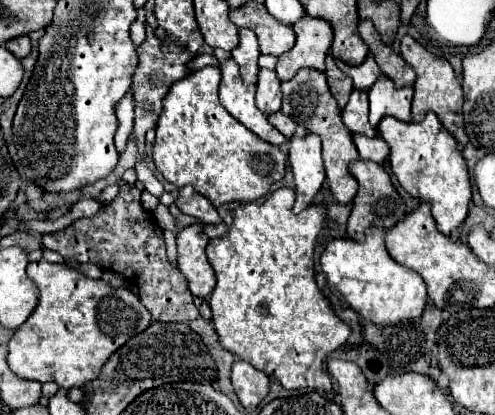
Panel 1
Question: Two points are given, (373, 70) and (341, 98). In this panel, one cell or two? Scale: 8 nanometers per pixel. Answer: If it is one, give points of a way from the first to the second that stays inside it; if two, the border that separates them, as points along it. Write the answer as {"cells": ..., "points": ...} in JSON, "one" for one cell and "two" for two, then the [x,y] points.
{"cells":"two","points":[[335,59],[336,66],[338,66],[338,68],[344,74],[346,74],[346,76],[349,76],[352,79],[353,89]]}

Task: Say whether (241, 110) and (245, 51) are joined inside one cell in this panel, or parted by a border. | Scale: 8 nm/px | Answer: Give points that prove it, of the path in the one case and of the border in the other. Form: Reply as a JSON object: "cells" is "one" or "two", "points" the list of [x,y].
{"cells":"two","points":[[231,59],[234,62],[236,62],[236,64],[239,66],[239,71],[243,83],[245,85],[257,85]]}

